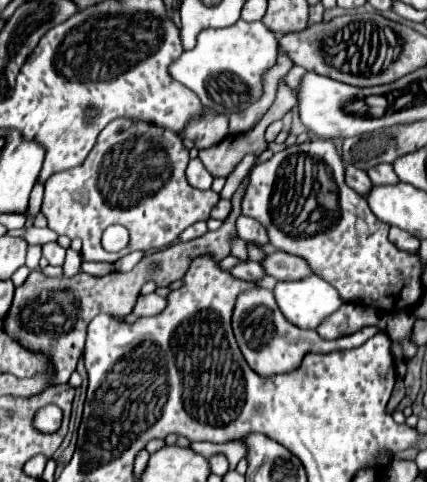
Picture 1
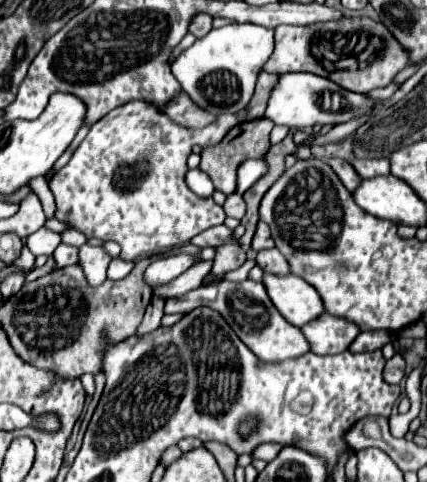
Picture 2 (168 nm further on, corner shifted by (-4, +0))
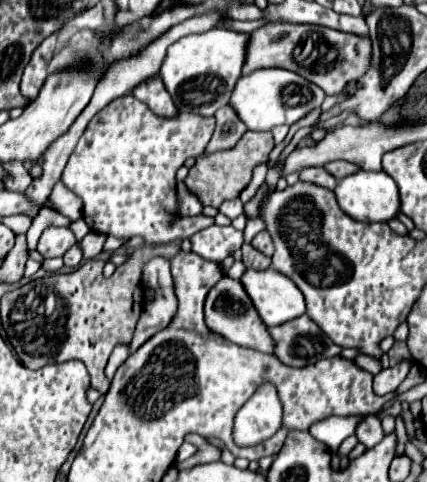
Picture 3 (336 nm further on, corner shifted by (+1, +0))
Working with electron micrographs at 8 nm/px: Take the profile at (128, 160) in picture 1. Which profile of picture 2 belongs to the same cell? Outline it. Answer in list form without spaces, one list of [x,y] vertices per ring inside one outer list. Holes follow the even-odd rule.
[[[137,100],[137,102],[127,102],[125,106],[119,106],[119,108],[115,108],[115,110],[111,110],[109,114],[105,114],[105,118],[101,118],[97,124],[93,124],[91,128],[89,128],[89,134],[85,136],[85,140],[81,142],[81,146],[75,150],[75,154],[73,154],[73,158],[69,160],[69,164],[67,166],[63,166],[55,176],[53,176],[53,180],[49,182],[49,186],[51,186],[51,192],[53,192],[53,196],[55,196],[55,202],[57,202],[57,220],[63,220],[63,222],[69,222],[75,230],[81,230],[87,238],[101,238],[101,240],[113,240],[113,242],[117,242],[123,250],[121,250],[121,258],[123,260],[139,260],[139,258],[143,258],[143,256],[151,256],[151,254],[159,254],[159,252],[165,252],[165,250],[171,250],[171,248],[175,248],[175,246],[183,246],[183,244],[187,244],[193,236],[197,236],[199,232],[203,232],[203,230],[207,230],[207,228],[211,228],[211,226],[217,226],[217,224],[223,224],[223,220],[225,220],[225,210],[221,208],[221,206],[217,206],[215,202],[213,202],[213,198],[197,198],[197,194],[193,194],[191,190],[189,190],[189,186],[185,184],[185,174],[187,174],[187,158],[189,158],[189,154],[191,154],[191,148],[195,146],[195,144],[199,144],[199,146],[214,146],[218,144],[223,138],[225,138],[225,134],[233,128],[233,126],[237,126],[239,124],[239,120],[237,120],[237,116],[235,114],[219,114],[217,118],[215,118],[215,122],[210,124],[205,128],[183,128],[183,126],[179,126],[179,124],[175,124],[175,122],[171,122],[169,118],[165,118],[165,114],[161,112],[161,110],[157,110],[155,106],[149,106],[149,102],[141,102],[141,100]]]

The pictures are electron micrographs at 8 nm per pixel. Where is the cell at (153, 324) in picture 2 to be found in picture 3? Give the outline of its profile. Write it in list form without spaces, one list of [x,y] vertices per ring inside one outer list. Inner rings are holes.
[[[118,344],[118,346],[114,348],[114,352],[112,352],[112,356],[110,356],[110,362],[108,362],[108,366],[106,366],[106,376],[108,376],[108,380],[112,380],[116,368],[128,358],[128,354],[130,354],[130,344]]]

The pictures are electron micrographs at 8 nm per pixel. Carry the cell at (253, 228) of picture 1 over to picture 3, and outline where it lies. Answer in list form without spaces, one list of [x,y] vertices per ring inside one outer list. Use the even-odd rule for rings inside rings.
[[[262,230],[262,232],[258,232],[258,234],[254,236],[252,246],[254,246],[256,250],[260,250],[262,254],[266,254],[266,256],[272,256],[272,252],[274,252],[274,246],[272,246],[272,240],[270,240],[270,234],[268,234],[266,230]]]

